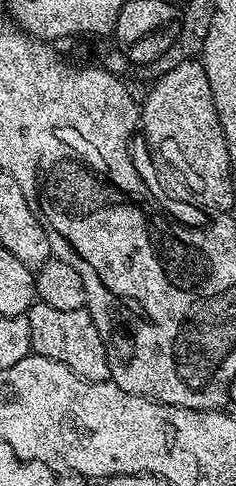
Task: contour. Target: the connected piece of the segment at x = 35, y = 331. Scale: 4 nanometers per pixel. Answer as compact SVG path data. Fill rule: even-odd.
M34 302L27 315L31 326L31 346L36 355L51 358L67 366L67 370L84 380L103 382L109 379L107 350L103 346L103 338L99 338L99 330L88 310L55 310L55 306Z

